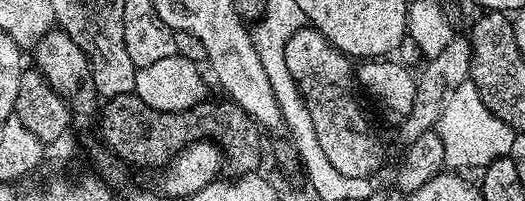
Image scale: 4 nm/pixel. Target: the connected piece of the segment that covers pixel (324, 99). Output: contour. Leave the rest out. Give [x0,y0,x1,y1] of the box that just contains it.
[285,26,385,180]

